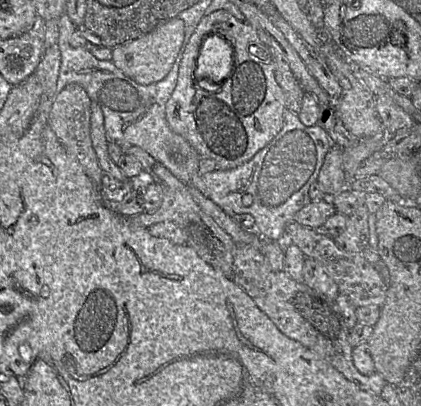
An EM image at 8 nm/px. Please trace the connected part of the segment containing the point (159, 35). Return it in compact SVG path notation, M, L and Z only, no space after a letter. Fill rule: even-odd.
M178 16L167 20L147 34L112 48L114 65L140 85L162 80L171 70L185 37L185 23Z

